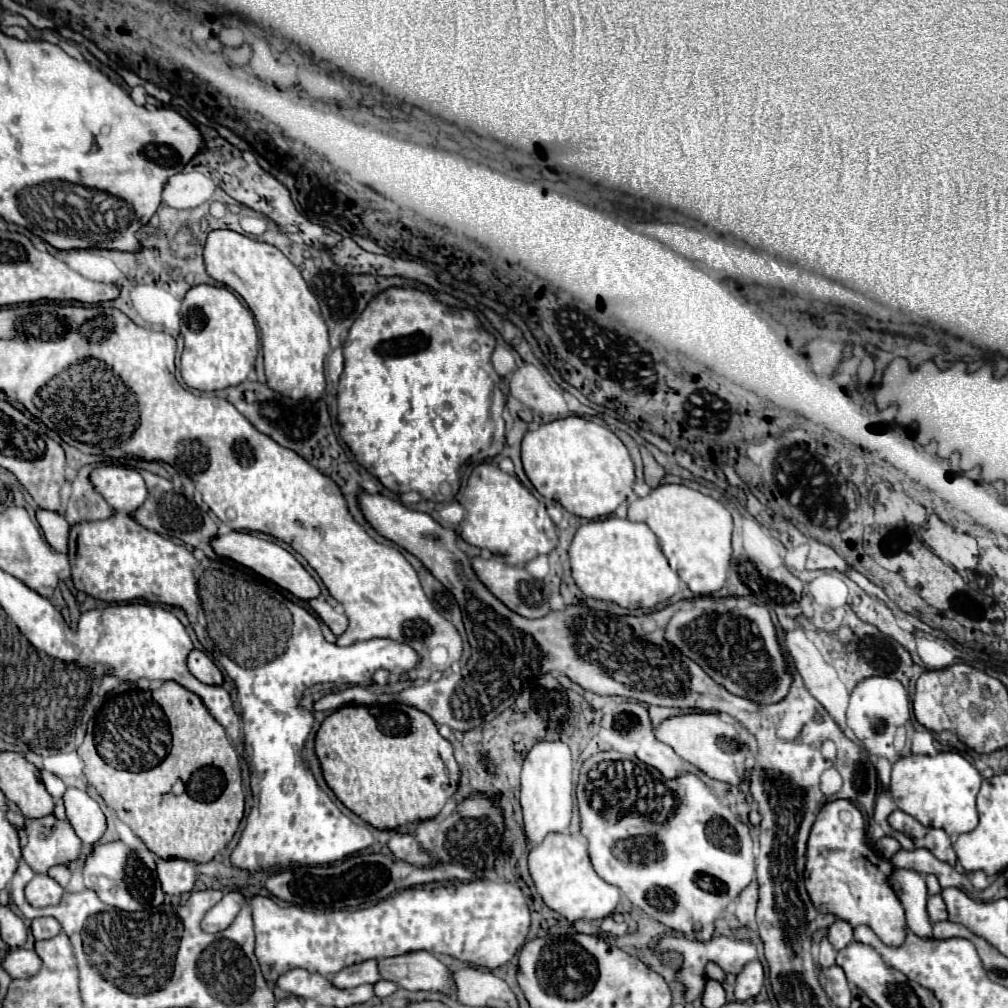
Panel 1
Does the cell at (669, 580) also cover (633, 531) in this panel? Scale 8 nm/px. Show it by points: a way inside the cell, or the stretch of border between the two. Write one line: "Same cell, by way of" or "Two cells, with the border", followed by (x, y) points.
Same cell, by way of (653, 553)

